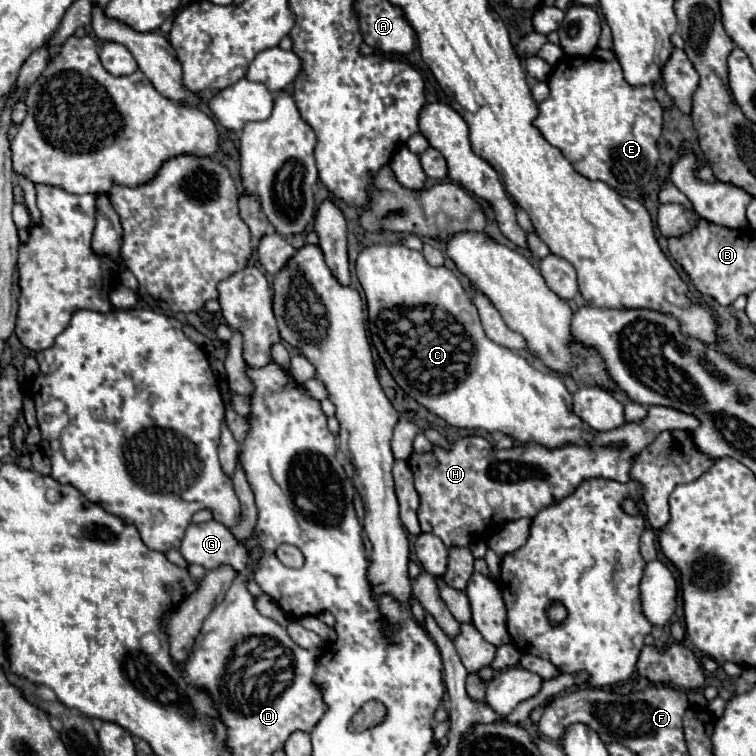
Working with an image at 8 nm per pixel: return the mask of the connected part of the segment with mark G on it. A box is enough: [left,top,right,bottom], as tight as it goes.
[180,521,248,571]

